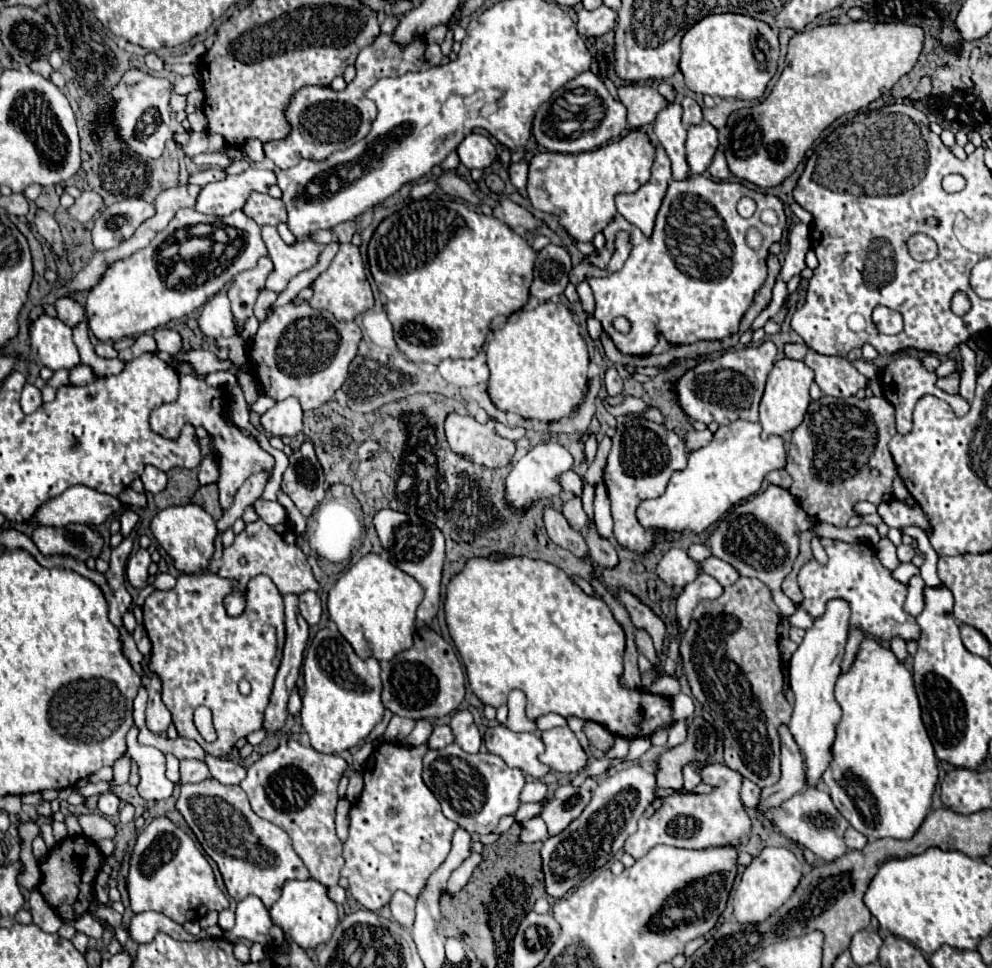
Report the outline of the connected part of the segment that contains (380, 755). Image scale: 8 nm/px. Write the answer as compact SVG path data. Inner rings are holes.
M378 745L364 767L364 789L350 809L350 835L344 841L342 877L350 881L350 895L366 909L378 913L396 891L418 897L428 877L450 853L452 833L458 825L444 817L434 793L422 781L422 757L428 745Z

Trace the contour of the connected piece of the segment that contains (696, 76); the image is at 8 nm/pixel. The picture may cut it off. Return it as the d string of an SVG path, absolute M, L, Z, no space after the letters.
M720 13L700 19L682 37L680 71L688 89L710 97L758 99L766 91L778 65L778 33L764 21L738 13Z

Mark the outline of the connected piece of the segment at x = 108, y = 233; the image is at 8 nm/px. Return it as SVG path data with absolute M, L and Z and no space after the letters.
M122 199L100 211L92 229L92 243L98 251L118 247L124 239L132 237L136 229L156 213L154 203L144 199Z

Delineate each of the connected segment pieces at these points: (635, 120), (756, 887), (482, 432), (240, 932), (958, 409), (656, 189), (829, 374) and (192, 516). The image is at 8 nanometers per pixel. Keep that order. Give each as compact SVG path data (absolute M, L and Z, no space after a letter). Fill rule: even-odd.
M624 83L618 87L618 97L628 109L628 125L640 129L656 119L656 113L664 109L664 97L650 85Z
M766 847L744 869L742 881L734 891L734 917L740 923L760 923L790 899L802 877L802 863L786 847Z
M448 415L446 437L448 437L448 443L450 443L452 451L456 451L458 455L468 455L468 457L472 457L472 461L476 461L480 465L486 465L486 467L492 467L492 469L508 465L512 461L512 455L514 455L514 441L502 439L500 435L496 435L492 421L482 425L474 417Z
M250 895L246 899L242 899L236 907L236 925L232 931L226 933L226 939L236 939L236 937L244 937L250 939L254 943L268 943L268 933L272 927L272 917L270 911L264 907L264 903Z
M894 357L894 359L890 361L890 365L882 369L880 379L882 379L884 397L896 407L896 429L898 429L898 433L902 433L902 435L906 435L906 433L912 431L912 411L914 411L918 399L922 399L924 395L934 395L934 397L946 401L946 403L952 407L952 411L956 413L956 417L966 415L968 409L970 409L970 405L968 405L960 395L948 395L948 393L940 391L940 389L934 385L936 379L938 379L936 373L926 371L926 369L920 365L918 359L912 359L912 357Z
M656 145L656 173L650 177L650 181L642 185L636 193L620 193L616 197L618 213L626 221L636 225L646 237L652 235L654 219L670 179L672 179L672 171L670 171L668 155L664 153L664 149L660 149L660 145Z
M808 349L804 363L814 371L816 383L824 395L850 397L866 385L866 377L860 375L852 363L844 357L826 357Z
M180 505L166 507L152 519L152 535L160 543L160 547L172 557L174 567L182 573L204 573L208 571L208 563L214 555L214 539L218 535L214 519L198 505Z

